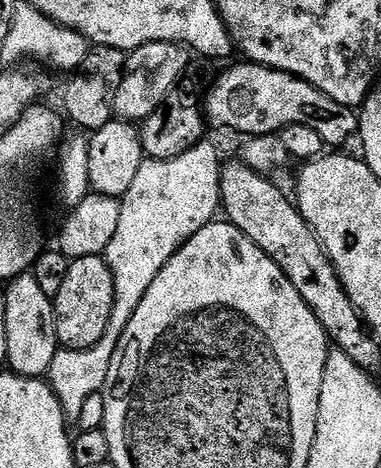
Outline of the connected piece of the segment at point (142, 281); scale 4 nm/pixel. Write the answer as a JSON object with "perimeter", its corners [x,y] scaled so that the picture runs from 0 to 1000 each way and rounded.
{"perimeter":[[[538,295],[512,308],[488,329],[444,342],[381,340],[362,363],[341,406],[315,427],[320,459],[310,464],[310,491],[289,526],[273,538],[273,553],[289,568],[299,594],[299,662],[289,671],[289,697],[278,714],[226,748],[157,744],[131,774],[121,810],[142,833],[168,878],[171,900],[202,902],[234,848],[270,840],[278,799],[289,799],[289,774],[310,731],[362,662],[362,645],[394,620],[404,594],[446,560],[451,545],[520,491],[570,468],[577,442],[577,325]]]}

